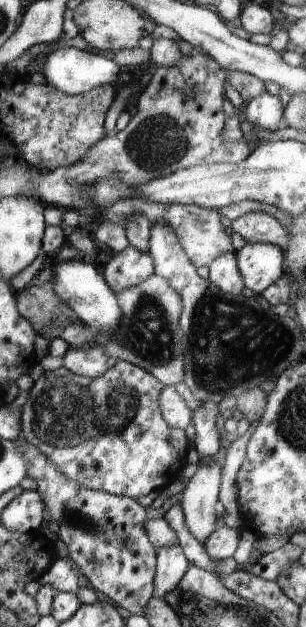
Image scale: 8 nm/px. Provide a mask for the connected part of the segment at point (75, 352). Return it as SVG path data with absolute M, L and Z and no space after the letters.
M70 349L62 356L62 364L70 372L83 377L97 377L105 373L109 367L108 358L103 349Z

